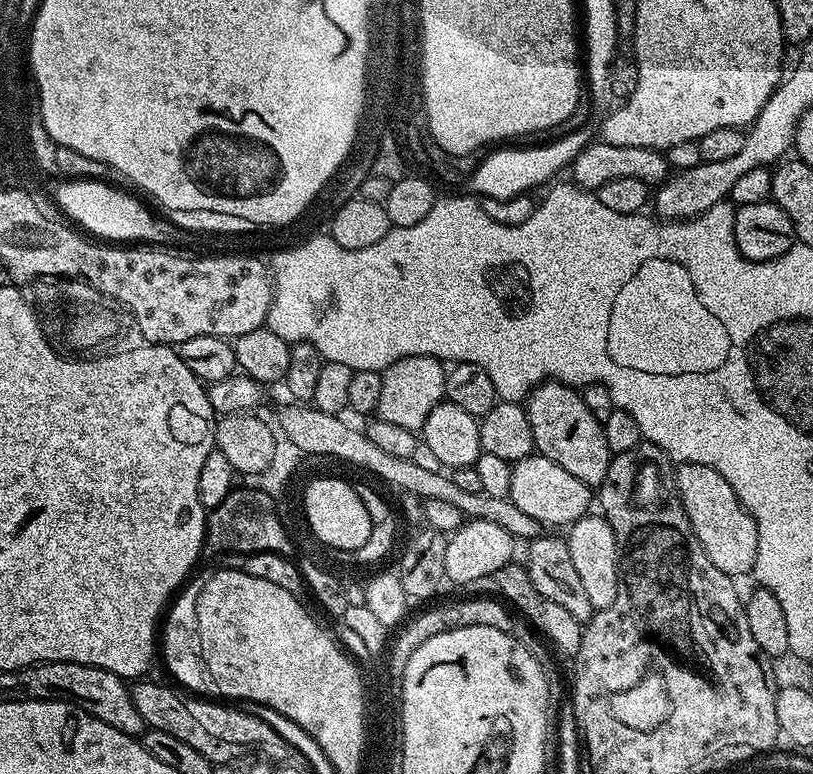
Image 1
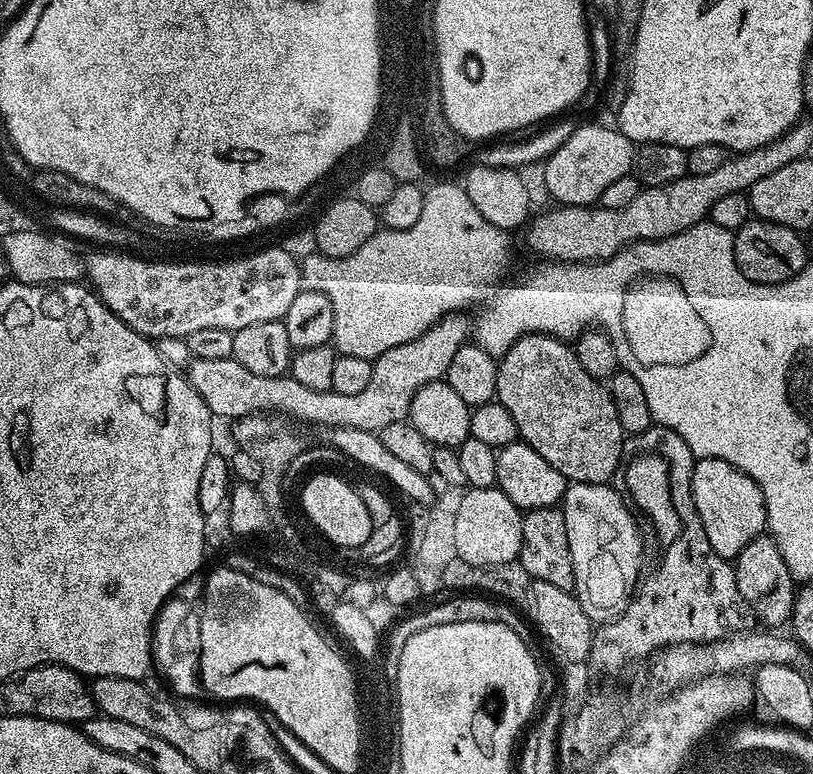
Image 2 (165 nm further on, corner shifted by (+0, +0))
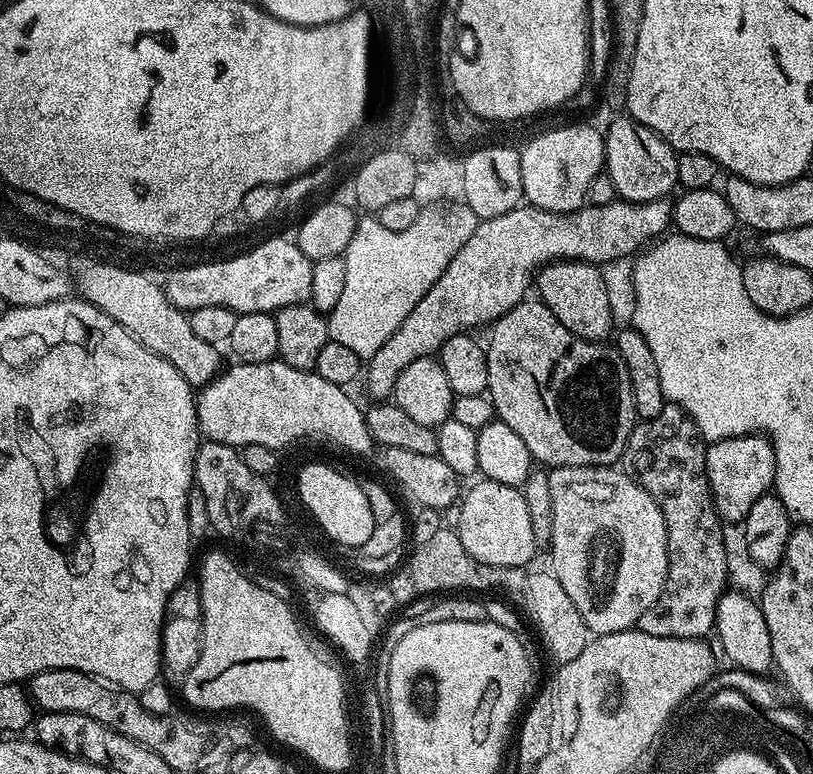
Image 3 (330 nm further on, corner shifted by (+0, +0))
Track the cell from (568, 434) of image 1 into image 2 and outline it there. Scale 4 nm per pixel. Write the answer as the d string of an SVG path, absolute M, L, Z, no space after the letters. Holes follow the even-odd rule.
M529 334L516 341L505 356L499 357L496 400L506 406L514 422L518 422L520 440L538 450L538 454L571 483L607 484L620 472L626 434L622 422L618 422L611 387L603 380L590 378L590 374L582 370L582 362L578 362L571 343L543 334Z

